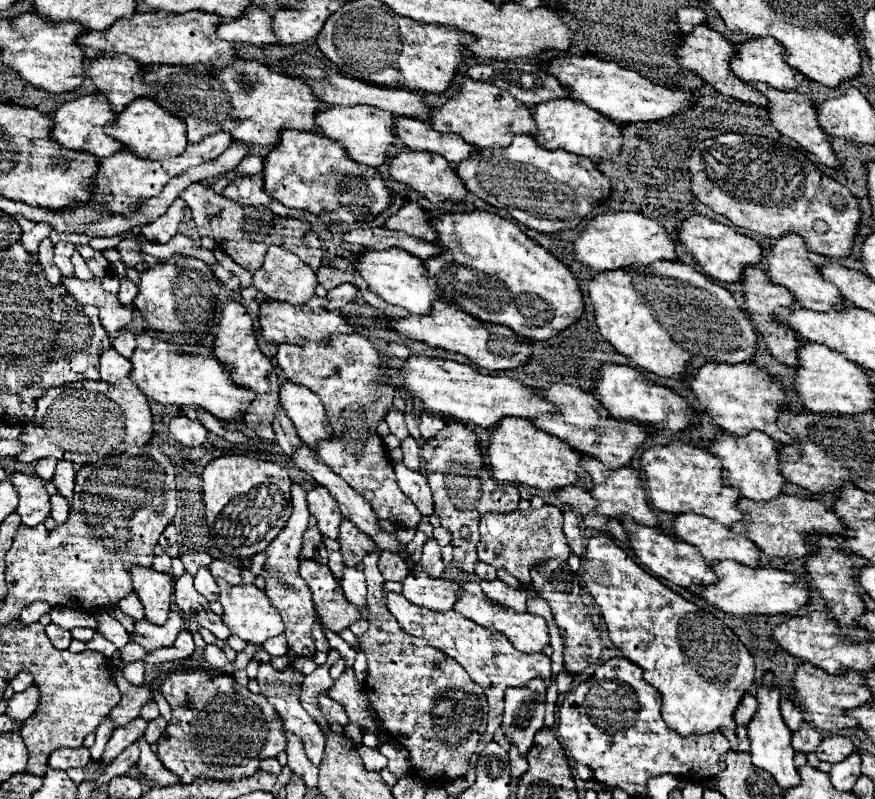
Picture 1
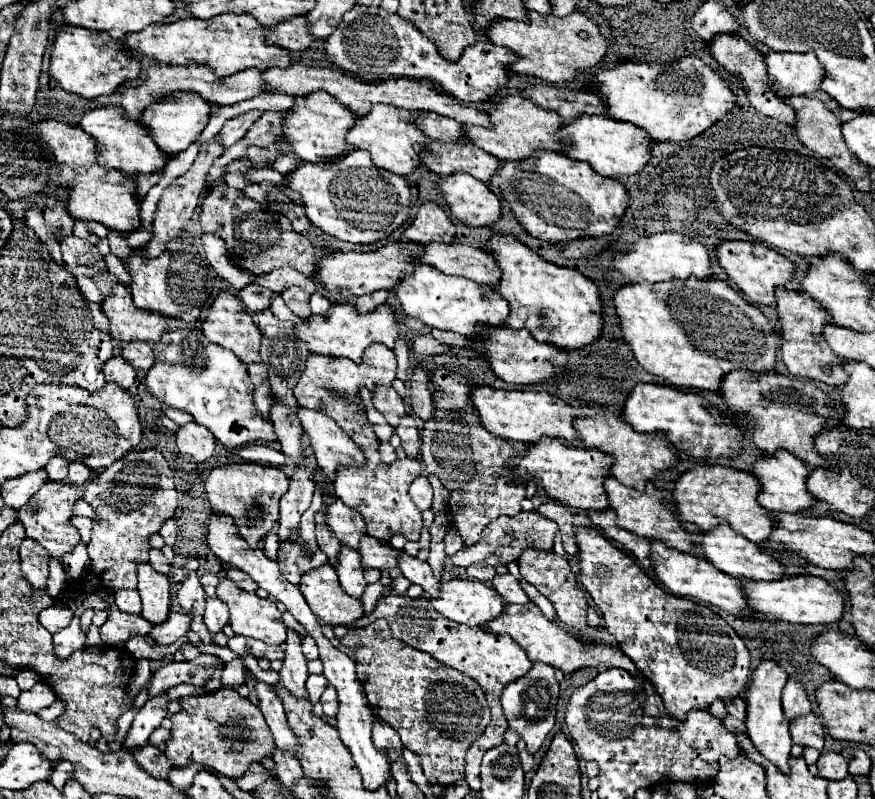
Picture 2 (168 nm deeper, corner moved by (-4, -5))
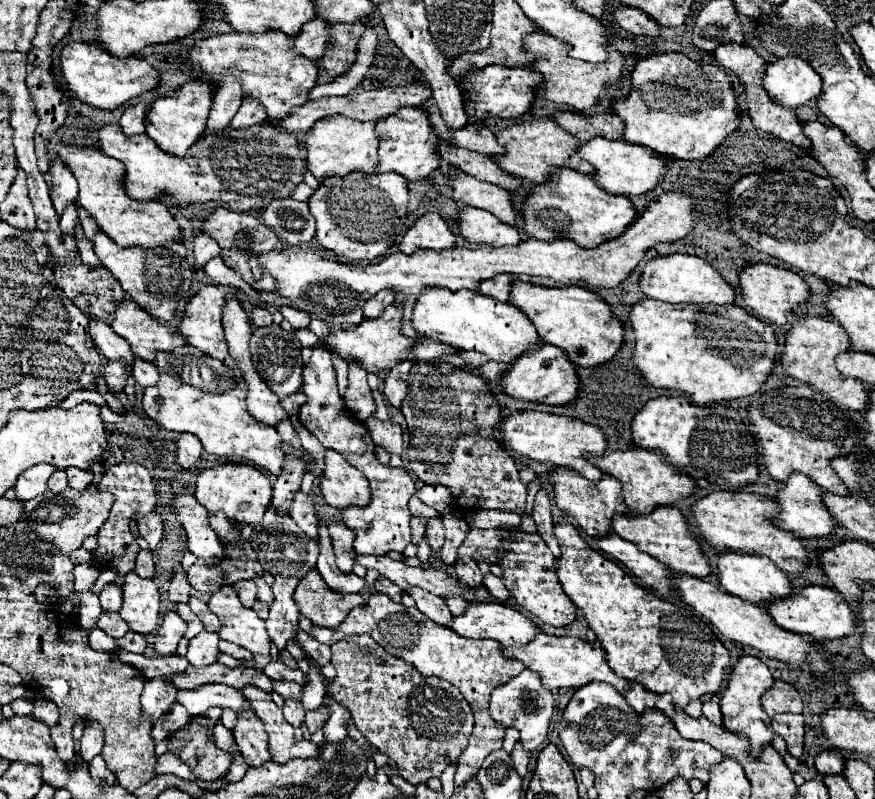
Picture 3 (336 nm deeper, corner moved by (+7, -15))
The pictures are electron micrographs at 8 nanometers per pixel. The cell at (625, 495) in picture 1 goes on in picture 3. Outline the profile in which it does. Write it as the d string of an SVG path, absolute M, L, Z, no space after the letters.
M656 507L648 515L638 515L638 513L616 513L612 519L612 529L618 533L622 539L636 543L636 547L648 555L652 555L656 561L664 563L676 573L686 573L692 577L706 577L710 575L710 563L702 553L700 539L698 535L688 527L686 517L676 509L676 507Z

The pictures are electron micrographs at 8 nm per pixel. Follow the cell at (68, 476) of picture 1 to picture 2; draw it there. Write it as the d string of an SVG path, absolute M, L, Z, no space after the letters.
M73 461L69 465L69 479L67 479L69 483L83 485L83 483L89 481L89 477L91 477L91 469L87 465L83 465L81 461Z

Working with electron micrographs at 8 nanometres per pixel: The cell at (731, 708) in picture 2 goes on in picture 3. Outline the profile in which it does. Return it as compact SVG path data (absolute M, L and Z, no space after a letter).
M712 697L710 701L706 701L702 705L702 713L704 713L706 719L710 719L716 725L722 725L724 723L722 721L722 711L720 711L720 705L718 705L718 697Z

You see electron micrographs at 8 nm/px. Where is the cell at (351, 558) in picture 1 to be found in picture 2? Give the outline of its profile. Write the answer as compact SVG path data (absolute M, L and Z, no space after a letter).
M363 537L359 545L359 553L363 557L365 567L377 567L377 569L391 569L399 563L399 553L389 545L375 541L373 537Z

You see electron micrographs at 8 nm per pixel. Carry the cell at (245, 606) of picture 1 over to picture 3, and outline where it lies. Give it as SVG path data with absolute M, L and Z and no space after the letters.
M224 585L210 595L208 607L222 623L220 639L236 643L262 657L270 657L270 637L264 621L252 609L242 607L236 591L230 585Z

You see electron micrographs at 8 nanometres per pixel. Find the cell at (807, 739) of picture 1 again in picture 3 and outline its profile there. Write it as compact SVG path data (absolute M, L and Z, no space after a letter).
M792 713L774 715L772 729L776 735L780 735L788 743L788 753L800 759L804 749L804 717L792 715Z

